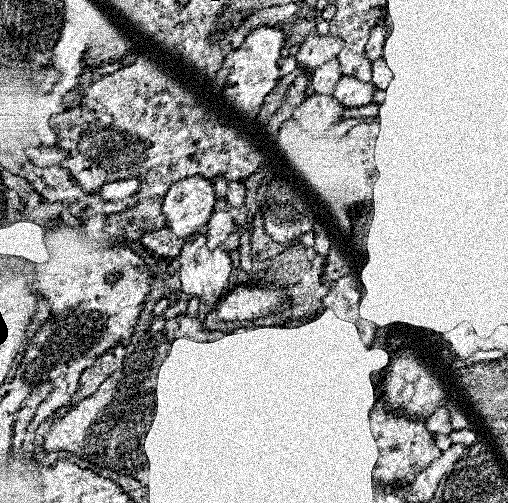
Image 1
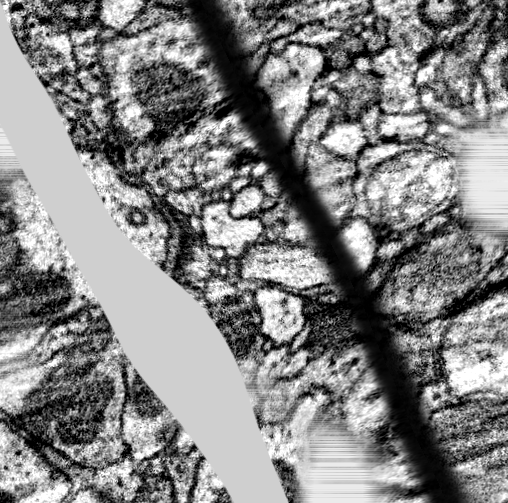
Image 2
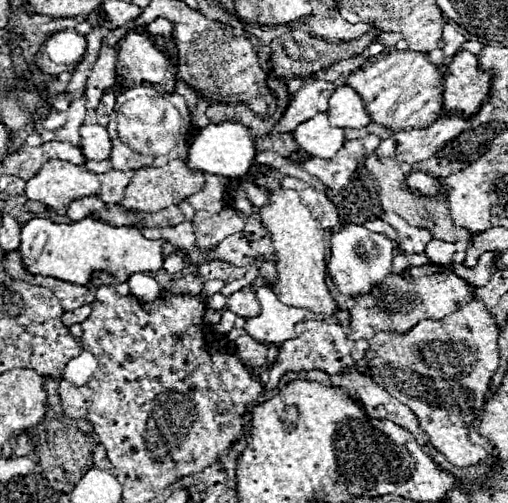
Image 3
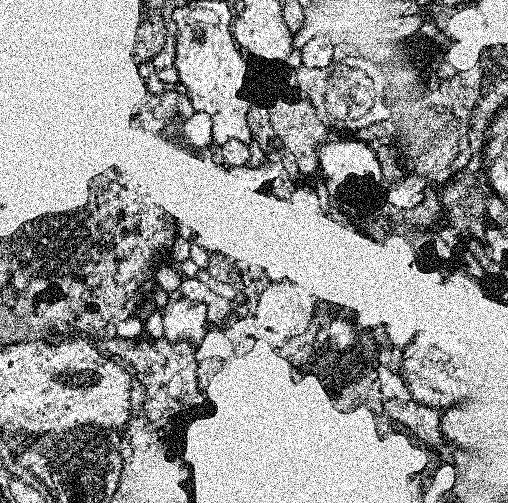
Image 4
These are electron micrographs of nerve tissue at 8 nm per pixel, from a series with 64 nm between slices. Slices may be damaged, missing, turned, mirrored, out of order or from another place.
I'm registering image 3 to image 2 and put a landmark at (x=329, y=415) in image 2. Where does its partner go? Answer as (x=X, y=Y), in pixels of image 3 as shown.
(x=423, y=167)

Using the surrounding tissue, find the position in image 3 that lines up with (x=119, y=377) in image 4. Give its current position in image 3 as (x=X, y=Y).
(x=300, y=393)

